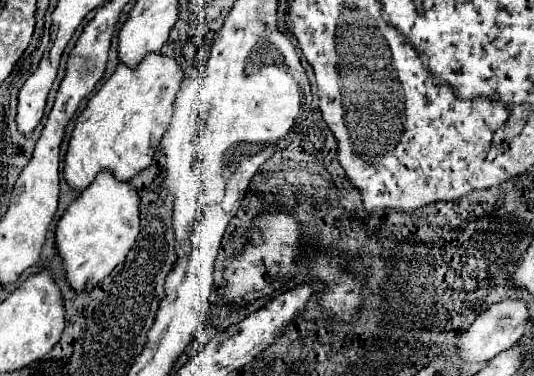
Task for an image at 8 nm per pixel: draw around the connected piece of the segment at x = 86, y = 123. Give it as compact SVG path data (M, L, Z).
M160 52L146 54L136 68L128 68L124 62L120 62L116 72L88 100L86 110L78 116L66 152L66 182L72 188L84 190L100 170L108 168L118 180L130 180L148 168L162 136L172 122L174 100L182 78L184 74L180 64Z

